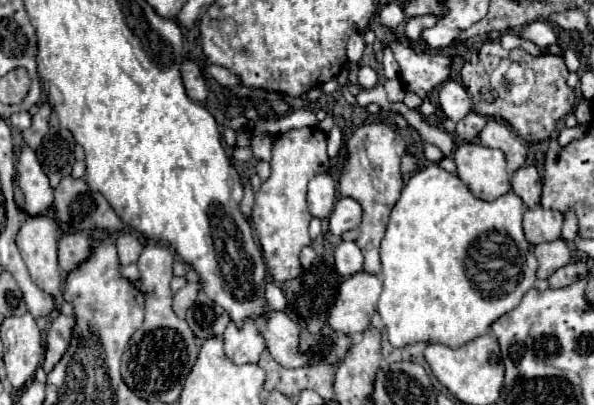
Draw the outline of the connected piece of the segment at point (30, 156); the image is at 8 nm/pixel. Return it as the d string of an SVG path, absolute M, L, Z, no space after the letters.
M23 147L17 159L17 185L25 195L25 211L29 215L41 215L53 203L53 189L43 173L35 151Z

